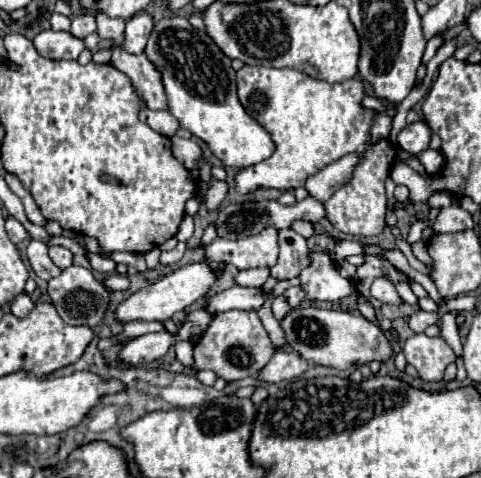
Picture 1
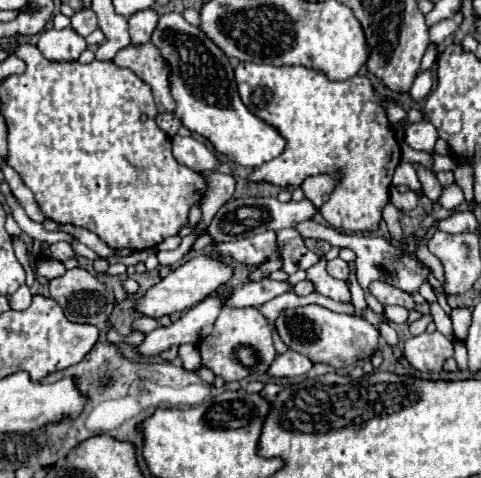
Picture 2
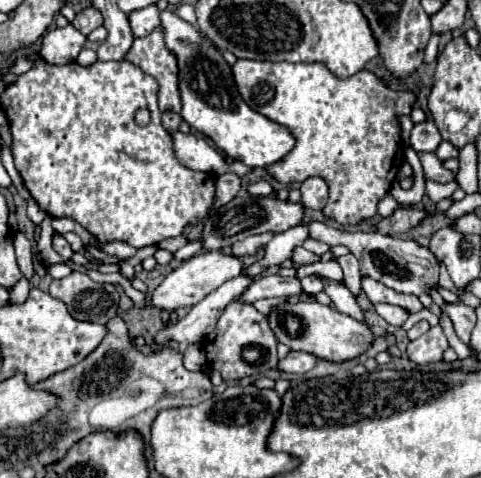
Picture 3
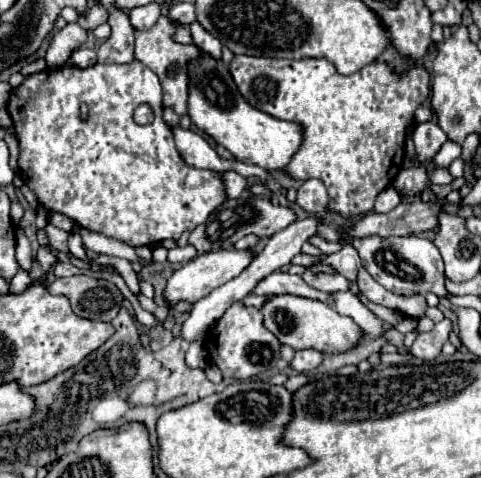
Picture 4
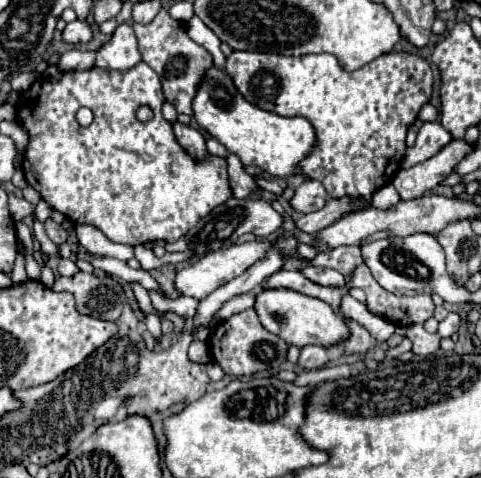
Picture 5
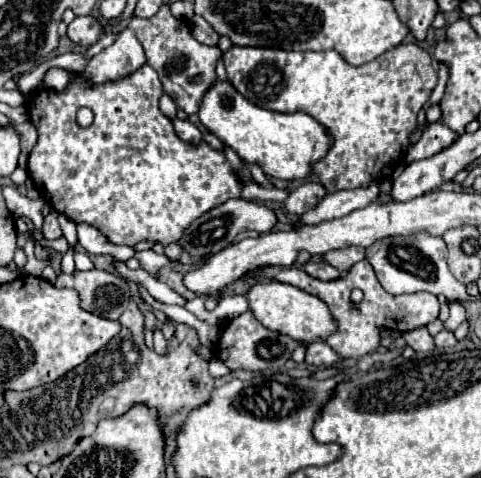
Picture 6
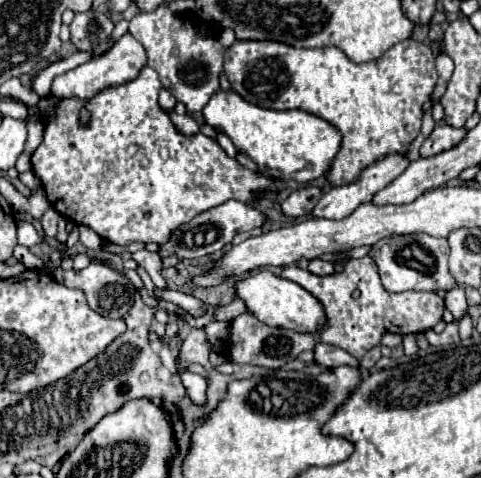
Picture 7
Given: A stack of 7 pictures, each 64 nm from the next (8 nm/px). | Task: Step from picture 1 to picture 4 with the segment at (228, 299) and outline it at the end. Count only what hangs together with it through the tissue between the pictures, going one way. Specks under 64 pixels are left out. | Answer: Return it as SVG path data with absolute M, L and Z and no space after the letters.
M274 272L268 278L264 278L254 294L258 296L272 296L272 294L296 294L296 296L304 296L304 298L314 298L326 304L334 304L330 292L320 292L316 288L308 288L308 284L304 284L302 276L294 276L288 272Z

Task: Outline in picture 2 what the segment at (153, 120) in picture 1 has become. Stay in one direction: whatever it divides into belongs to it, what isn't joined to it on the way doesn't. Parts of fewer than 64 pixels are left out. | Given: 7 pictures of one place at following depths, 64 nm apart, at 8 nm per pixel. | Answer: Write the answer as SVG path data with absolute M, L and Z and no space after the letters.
M172 112L158 114L156 122L158 122L158 126L160 126L168 136L174 136L174 134L178 132L178 128L180 128L180 118L178 118L176 114L172 114Z

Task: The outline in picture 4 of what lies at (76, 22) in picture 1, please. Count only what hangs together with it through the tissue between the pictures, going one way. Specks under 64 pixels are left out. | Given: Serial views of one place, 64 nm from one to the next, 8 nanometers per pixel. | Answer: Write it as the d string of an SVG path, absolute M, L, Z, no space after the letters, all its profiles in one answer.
M94 4L84 16L78 18L78 24L86 30L94 30L98 24L104 24L108 20L108 8L104 8L102 4Z

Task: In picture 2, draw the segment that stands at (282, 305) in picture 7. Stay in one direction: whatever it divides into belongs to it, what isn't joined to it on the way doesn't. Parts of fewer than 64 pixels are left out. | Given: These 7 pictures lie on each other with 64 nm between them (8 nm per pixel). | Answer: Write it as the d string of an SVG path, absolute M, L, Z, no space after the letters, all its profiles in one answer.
M300 306L300 308L288 308L280 314L280 318L274 322L274 328L278 330L282 342L304 356L308 356L312 362L324 362L334 368L350 366L358 360L370 358L378 350L378 330L368 324L362 316L354 314L338 314L324 306Z

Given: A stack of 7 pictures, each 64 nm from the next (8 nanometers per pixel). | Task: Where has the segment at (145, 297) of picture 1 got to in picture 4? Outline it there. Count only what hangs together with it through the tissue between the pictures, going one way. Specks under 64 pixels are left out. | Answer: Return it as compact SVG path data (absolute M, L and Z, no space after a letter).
M230 248L230 250L216 250L216 252L206 252L206 254L200 254L198 258L194 258L192 262L184 264L182 268L178 268L170 280L168 280L168 286L166 286L166 300L170 304L178 302L178 300L188 300L188 302L198 302L200 298L204 298L206 294L210 294L214 288L222 286L224 282L236 278L250 262L254 260L254 250L246 248L246 250L236 250L236 248Z

